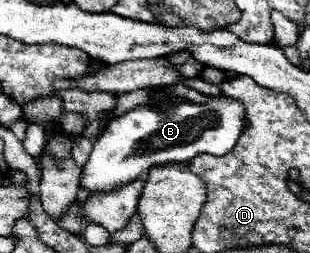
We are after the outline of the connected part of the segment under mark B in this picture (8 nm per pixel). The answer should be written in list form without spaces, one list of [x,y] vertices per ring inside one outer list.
[[[225,94],[207,96],[207,102],[179,102],[169,108],[135,106],[123,116],[111,120],[97,138],[93,152],[83,166],[81,186],[89,192],[109,192],[117,186],[133,182],[141,172],[165,162],[191,162],[199,154],[223,156],[233,150],[241,130],[245,128],[245,106]]]

